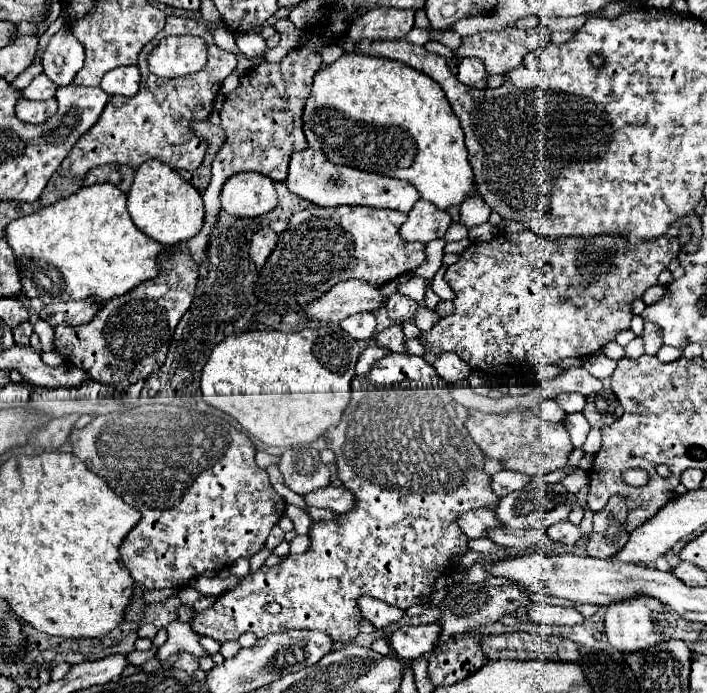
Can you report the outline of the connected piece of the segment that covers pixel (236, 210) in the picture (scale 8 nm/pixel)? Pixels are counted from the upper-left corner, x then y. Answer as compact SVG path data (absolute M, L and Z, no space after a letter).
M239 172L221 188L221 208L231 216L261 216L277 206L273 180L259 172Z

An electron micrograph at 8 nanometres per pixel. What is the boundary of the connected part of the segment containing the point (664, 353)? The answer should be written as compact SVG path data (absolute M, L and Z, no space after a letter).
M663 346L659 352L657 352L657 358L661 362L673 362L677 358L681 358L681 350L679 348L673 348L673 346Z

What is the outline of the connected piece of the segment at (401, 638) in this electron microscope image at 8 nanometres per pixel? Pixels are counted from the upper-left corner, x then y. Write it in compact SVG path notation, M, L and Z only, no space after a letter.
M423 624L423 626L403 626L391 632L389 640L397 656L403 660L415 660L429 654L439 640L441 624Z

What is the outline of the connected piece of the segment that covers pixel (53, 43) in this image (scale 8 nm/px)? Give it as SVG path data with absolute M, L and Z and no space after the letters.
M65 26L51 36L41 56L43 72L59 86L73 82L75 74L83 68L83 60L85 60L83 44Z

